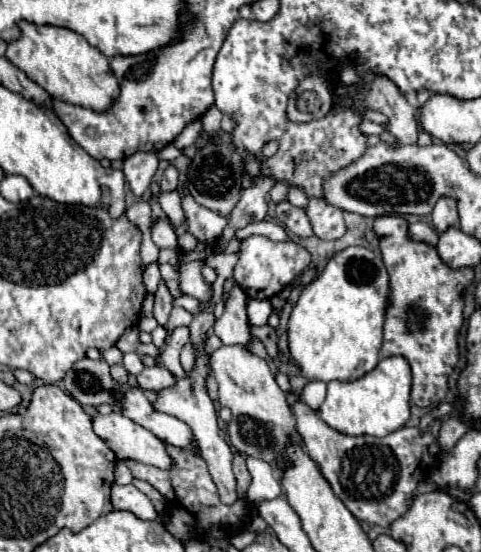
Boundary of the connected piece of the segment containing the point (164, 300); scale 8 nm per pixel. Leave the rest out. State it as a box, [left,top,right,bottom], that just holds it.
[154,282,172,328]

